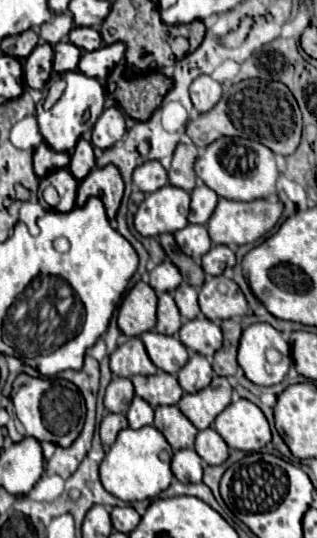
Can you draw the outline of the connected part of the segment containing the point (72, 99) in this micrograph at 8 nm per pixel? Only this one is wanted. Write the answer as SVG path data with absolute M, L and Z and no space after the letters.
M64 72L64 74L54 74L46 88L44 88L44 96L48 92L48 88L56 82L56 80L64 80L66 82L66 88L62 92L62 96L58 98L58 102L46 110L44 108L44 100L40 100L36 104L36 110L38 110L38 124L40 124L40 134L44 136L44 140L48 142L50 148L54 150L60 150L60 152L68 152L72 154L76 142L82 138L84 132L92 130L92 126L96 124L98 116L102 114L104 110L104 102L106 102L106 94L104 94L104 88L100 82L96 82L96 78L88 78L86 74L80 74L80 72Z

